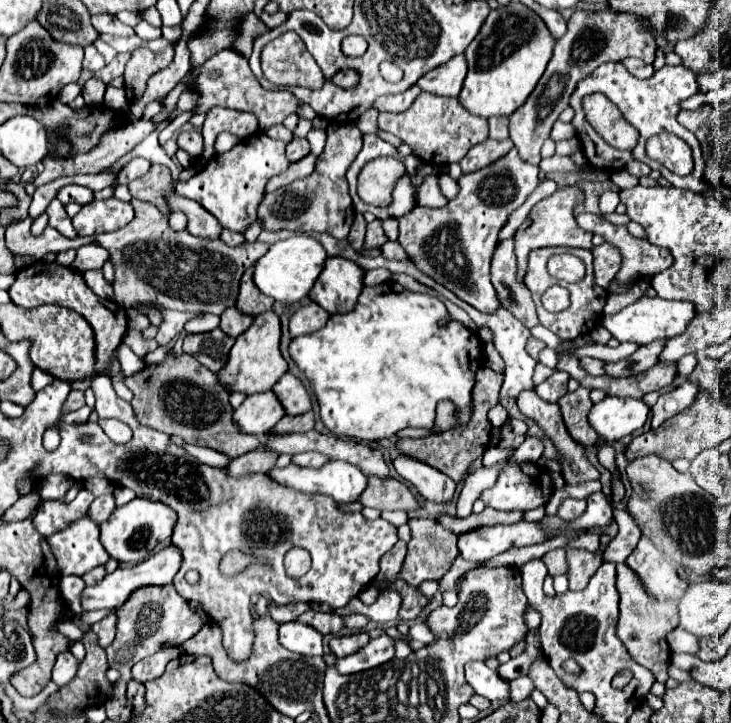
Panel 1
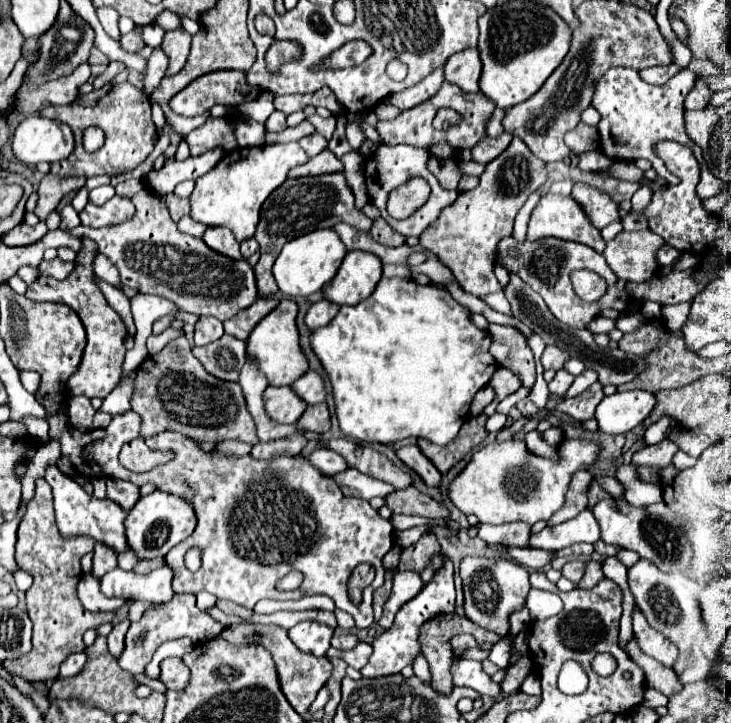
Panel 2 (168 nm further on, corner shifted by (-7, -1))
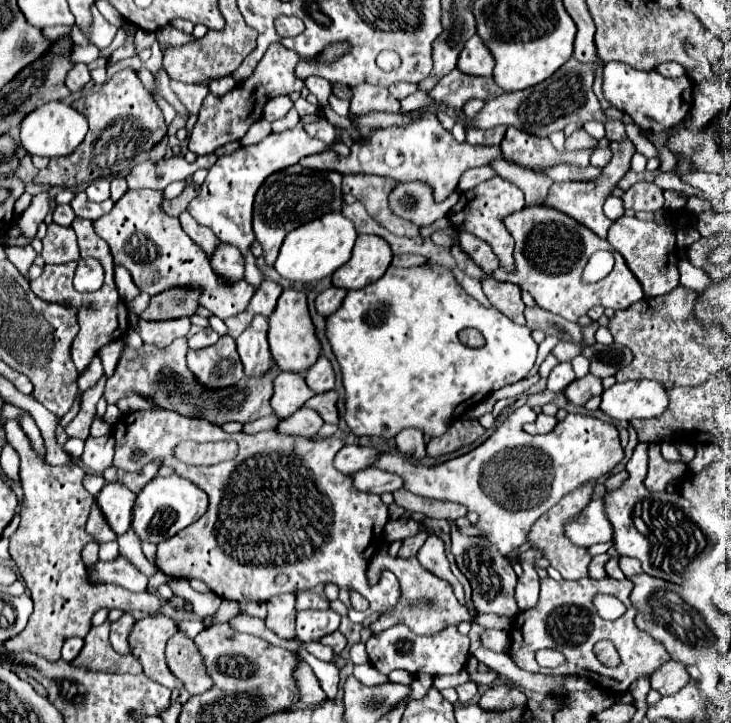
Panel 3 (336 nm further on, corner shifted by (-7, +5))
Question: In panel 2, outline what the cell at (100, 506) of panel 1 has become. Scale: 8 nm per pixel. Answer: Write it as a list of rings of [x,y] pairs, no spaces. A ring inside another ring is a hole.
[[[109,477],[107,479],[107,499],[123,507],[123,511],[129,511],[139,499],[139,487],[129,481],[119,481],[119,479]]]

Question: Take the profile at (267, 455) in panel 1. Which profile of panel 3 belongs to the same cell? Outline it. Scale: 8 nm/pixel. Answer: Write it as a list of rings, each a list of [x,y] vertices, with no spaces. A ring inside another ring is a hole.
[[[303,407],[295,415],[279,421],[277,429],[281,433],[291,433],[291,435],[301,435],[301,437],[315,437],[317,431],[321,429],[321,425],[323,425],[321,415],[313,409],[309,409],[309,407]]]

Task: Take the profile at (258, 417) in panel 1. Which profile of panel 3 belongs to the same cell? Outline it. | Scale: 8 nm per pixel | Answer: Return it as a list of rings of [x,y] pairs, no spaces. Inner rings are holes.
[[[281,371],[275,379],[275,395],[271,399],[271,407],[277,417],[287,419],[297,409],[305,405],[307,399],[311,399],[315,393],[307,387],[305,377],[301,373],[289,373]]]

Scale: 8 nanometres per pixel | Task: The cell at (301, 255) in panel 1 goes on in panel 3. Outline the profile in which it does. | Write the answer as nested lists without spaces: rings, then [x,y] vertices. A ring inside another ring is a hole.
[[[333,211],[291,231],[281,245],[279,257],[275,261],[275,269],[281,277],[289,281],[299,281],[299,283],[321,281],[323,277],[333,275],[341,265],[349,261],[353,245],[355,245],[353,221],[347,219],[341,211]]]

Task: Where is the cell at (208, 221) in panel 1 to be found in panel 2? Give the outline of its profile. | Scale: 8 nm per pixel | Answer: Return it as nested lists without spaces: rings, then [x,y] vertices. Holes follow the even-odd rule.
[[[207,227],[203,241],[213,249],[219,251],[221,255],[233,257],[233,259],[241,259],[239,253],[239,243],[237,239],[231,235],[231,231],[227,227]]]

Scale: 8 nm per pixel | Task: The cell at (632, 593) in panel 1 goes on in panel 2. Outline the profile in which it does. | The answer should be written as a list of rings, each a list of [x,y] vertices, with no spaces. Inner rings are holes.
[[[633,637],[627,645],[625,645],[625,651],[627,655],[645,671],[645,679],[647,679],[647,685],[653,687],[653,689],[659,689],[661,693],[665,693],[667,697],[675,695],[677,691],[683,689],[677,673],[665,665],[661,665],[657,659],[645,655],[637,643],[637,637]]]

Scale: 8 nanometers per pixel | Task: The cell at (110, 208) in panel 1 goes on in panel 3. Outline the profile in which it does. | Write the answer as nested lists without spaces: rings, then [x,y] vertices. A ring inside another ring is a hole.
[[[77,191],[75,197],[73,197],[73,201],[71,201],[71,207],[73,207],[73,211],[75,211],[79,217],[95,221],[95,219],[99,219],[99,217],[103,217],[105,213],[111,211],[113,201],[107,199],[107,201],[103,201],[103,203],[93,203],[93,201],[87,199],[85,191]]]

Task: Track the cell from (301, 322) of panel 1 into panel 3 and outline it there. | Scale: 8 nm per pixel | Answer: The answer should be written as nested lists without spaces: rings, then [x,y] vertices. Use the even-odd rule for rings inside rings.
[[[329,287],[323,293],[319,293],[319,297],[315,299],[315,307],[323,317],[329,317],[331,313],[335,313],[339,309],[339,305],[343,303],[347,295],[347,289],[339,289],[339,287]]]

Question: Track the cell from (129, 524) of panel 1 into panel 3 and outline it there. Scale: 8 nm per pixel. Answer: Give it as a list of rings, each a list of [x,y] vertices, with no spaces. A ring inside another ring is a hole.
[[[171,475],[171,477],[155,477],[149,481],[149,485],[143,487],[143,491],[137,495],[135,507],[133,507],[133,531],[139,535],[139,539],[149,543],[161,543],[197,521],[207,511],[209,499],[207,493],[201,491],[197,485],[193,485],[189,479]]]

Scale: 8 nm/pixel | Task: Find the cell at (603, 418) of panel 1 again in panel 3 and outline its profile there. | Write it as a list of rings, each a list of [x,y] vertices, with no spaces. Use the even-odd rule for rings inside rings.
[[[627,381],[615,383],[603,391],[601,409],[619,421],[653,419],[665,413],[669,397],[659,381]]]

